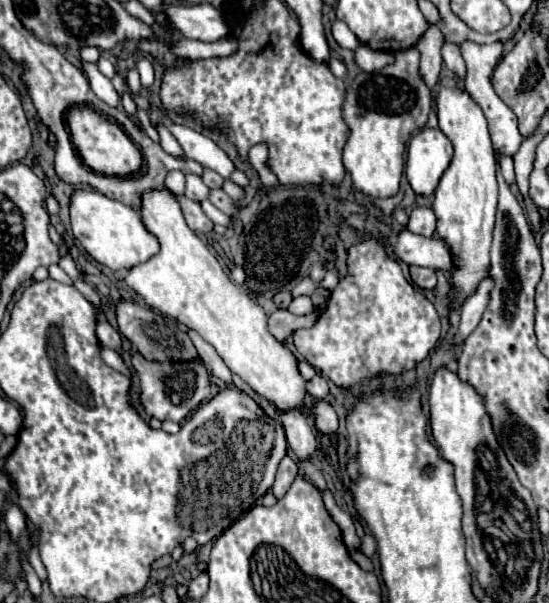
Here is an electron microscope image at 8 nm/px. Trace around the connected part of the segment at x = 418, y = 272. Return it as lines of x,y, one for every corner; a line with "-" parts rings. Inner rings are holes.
411,267
411,279
421,289
435,289
435,285
437,285
435,271
433,269
425,269
425,267

